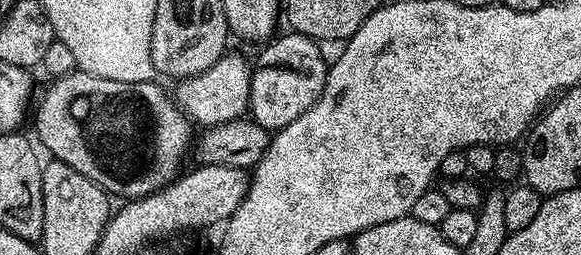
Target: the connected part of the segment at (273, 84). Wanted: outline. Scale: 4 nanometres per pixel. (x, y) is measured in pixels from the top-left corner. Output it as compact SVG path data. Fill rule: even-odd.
M287 34L273 38L263 48L265 51L260 55L260 68L257 66L253 70L250 81L250 117L269 133L278 132L290 125L290 121L302 117L302 113L306 113L306 109L318 101L328 76L329 66L319 52L319 42L305 35Z

